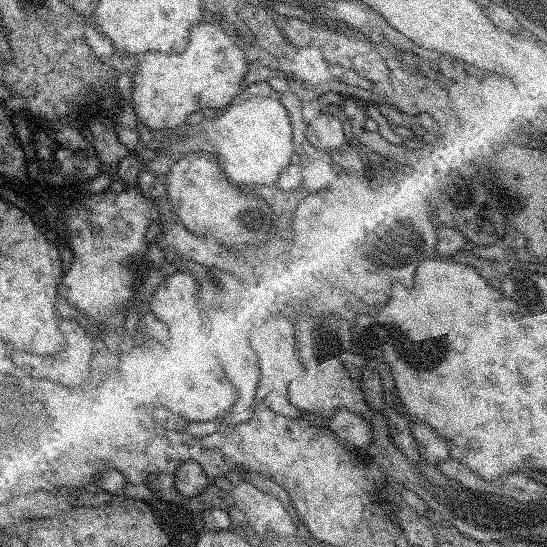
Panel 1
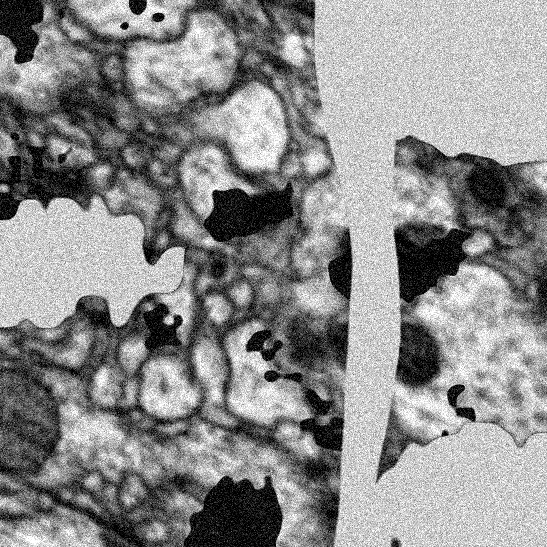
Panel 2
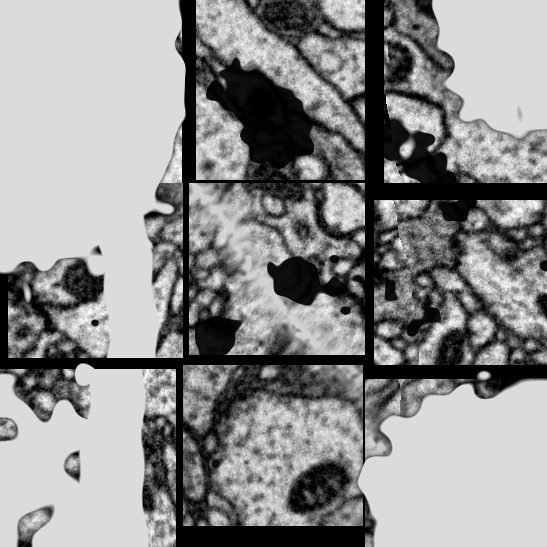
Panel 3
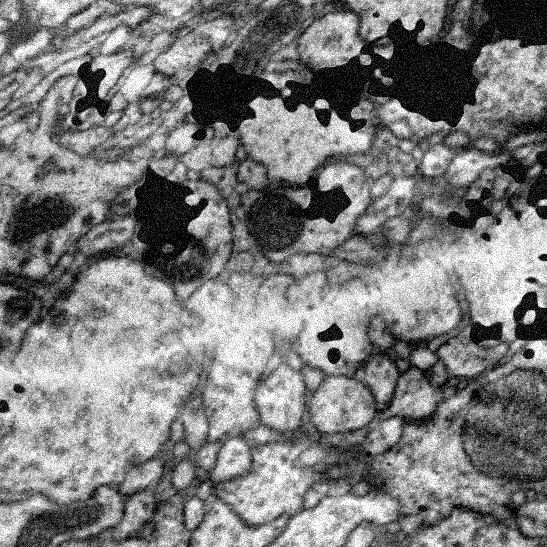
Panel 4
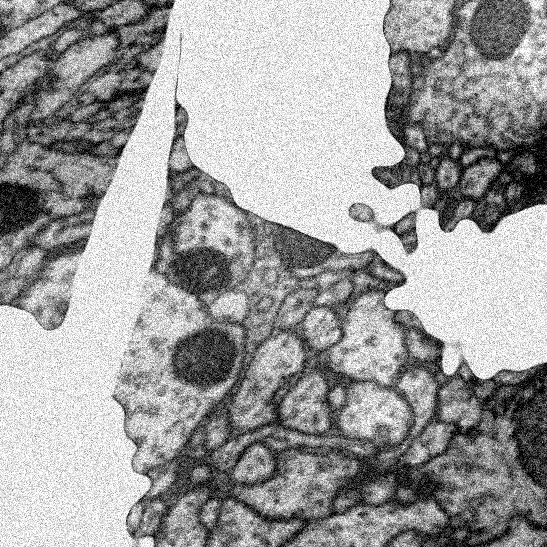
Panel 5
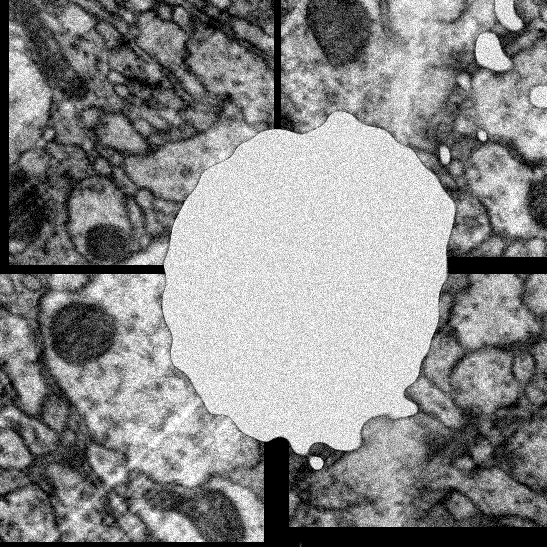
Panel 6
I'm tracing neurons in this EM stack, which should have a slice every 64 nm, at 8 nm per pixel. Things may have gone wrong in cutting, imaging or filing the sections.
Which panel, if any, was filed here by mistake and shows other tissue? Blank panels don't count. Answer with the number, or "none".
3

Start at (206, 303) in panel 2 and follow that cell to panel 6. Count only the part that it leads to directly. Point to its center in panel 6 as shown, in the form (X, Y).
(543, 289)

